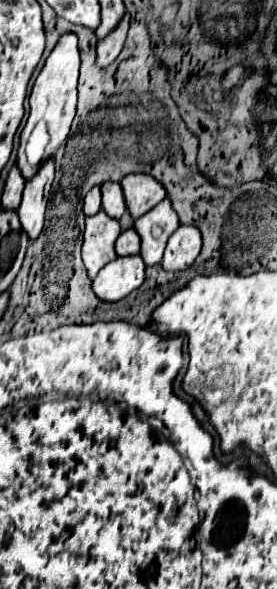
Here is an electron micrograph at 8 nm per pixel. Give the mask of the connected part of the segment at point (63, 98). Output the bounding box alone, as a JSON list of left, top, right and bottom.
[18,32,80,180]

